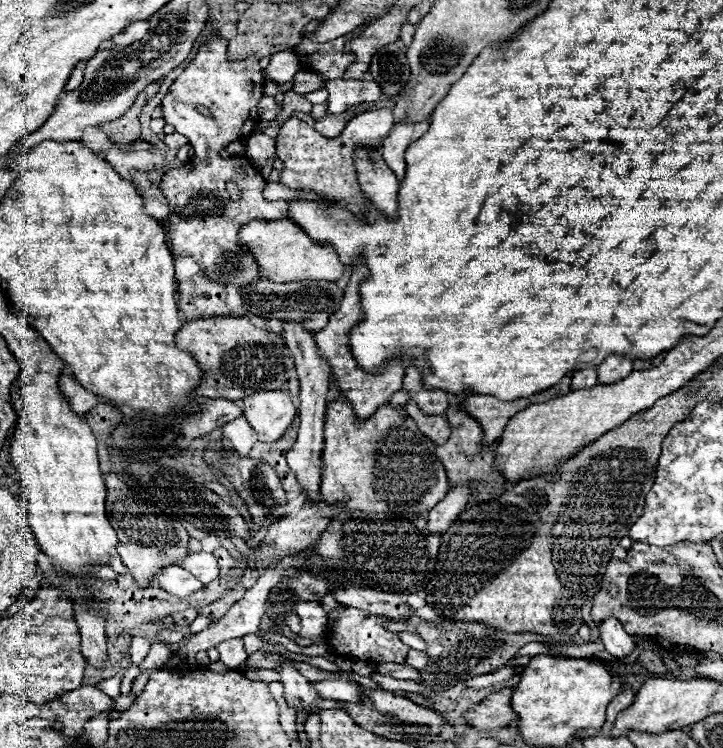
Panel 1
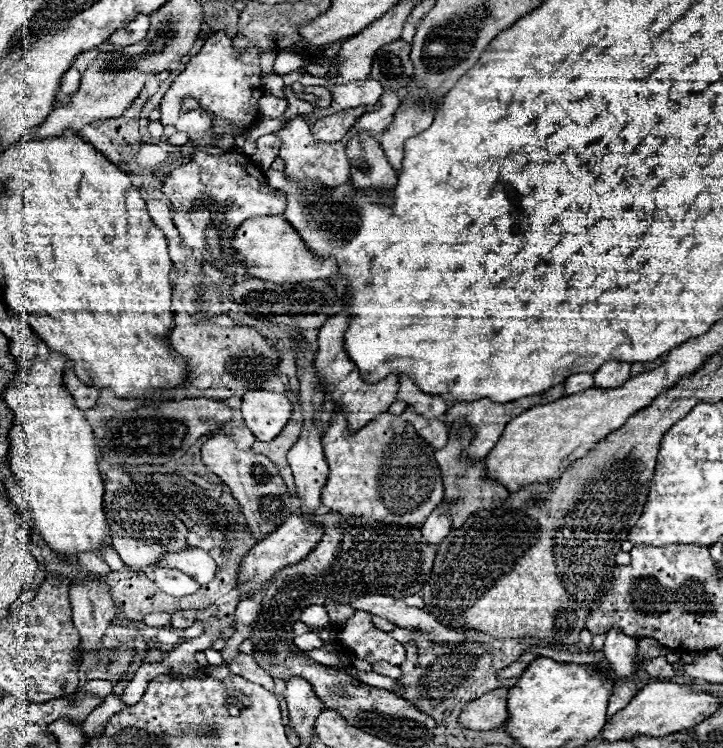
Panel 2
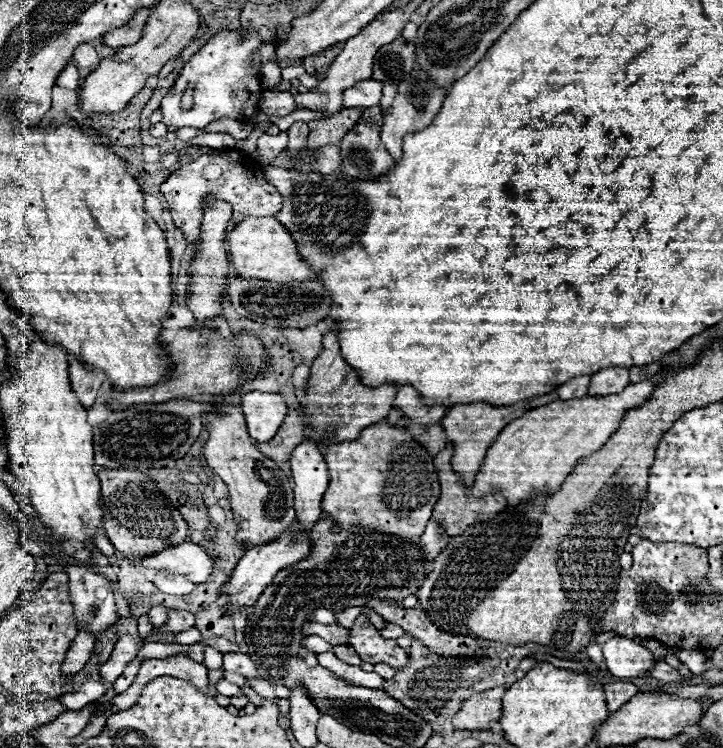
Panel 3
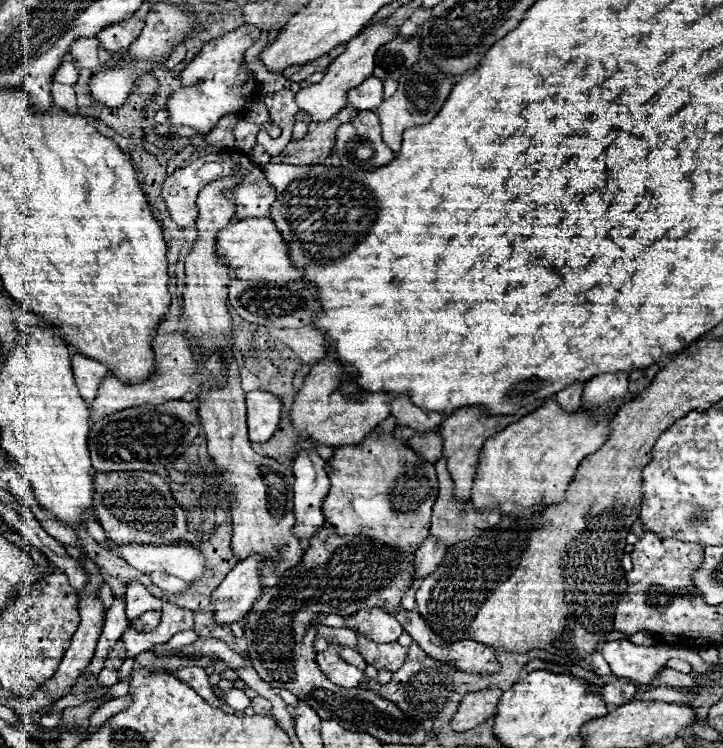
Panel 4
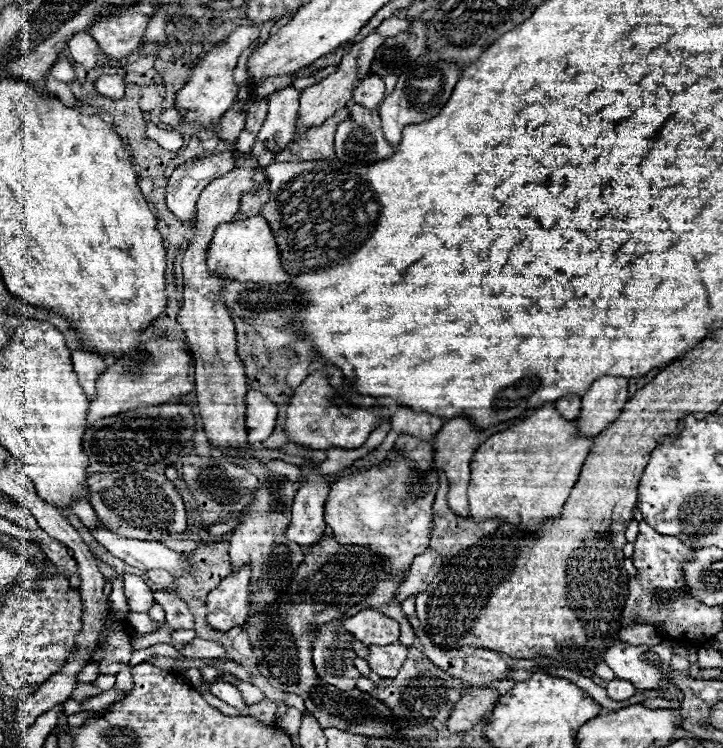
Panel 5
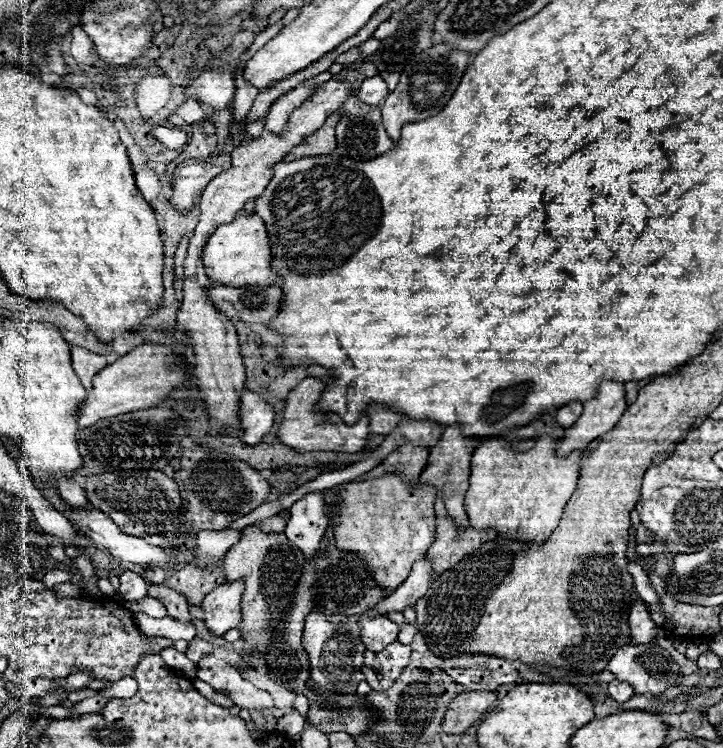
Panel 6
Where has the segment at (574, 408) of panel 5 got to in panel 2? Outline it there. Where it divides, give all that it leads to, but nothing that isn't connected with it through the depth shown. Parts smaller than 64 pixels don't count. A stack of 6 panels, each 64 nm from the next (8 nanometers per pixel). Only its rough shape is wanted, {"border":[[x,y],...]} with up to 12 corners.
{"border":[[574,374],[564,382],[564,396],[594,386],[592,374]]}

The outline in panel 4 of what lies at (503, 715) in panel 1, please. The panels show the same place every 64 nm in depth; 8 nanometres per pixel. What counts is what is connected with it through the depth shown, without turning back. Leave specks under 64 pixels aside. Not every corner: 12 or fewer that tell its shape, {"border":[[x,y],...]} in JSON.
{"border":[[500,688],[466,694],[450,720],[454,732],[496,714]]}

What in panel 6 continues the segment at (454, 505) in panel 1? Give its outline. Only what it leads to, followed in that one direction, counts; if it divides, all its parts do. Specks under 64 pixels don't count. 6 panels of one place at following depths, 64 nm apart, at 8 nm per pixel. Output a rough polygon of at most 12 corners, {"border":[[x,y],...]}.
{"border":[[426,558],[412,566],[410,576],[368,610],[368,618],[404,612],[418,602],[432,578]]}

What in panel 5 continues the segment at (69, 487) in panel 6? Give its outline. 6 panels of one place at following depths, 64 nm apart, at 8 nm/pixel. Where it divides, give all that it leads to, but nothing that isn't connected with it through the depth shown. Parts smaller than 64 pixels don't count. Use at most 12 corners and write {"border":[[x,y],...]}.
{"border":[[86,498],[72,502],[74,512],[88,528],[96,524],[96,512]]}

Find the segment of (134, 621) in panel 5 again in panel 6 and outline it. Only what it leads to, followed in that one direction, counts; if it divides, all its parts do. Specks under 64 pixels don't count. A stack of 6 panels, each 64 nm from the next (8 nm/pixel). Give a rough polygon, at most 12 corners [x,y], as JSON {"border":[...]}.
{"border":[[134,612],[148,636],[192,640],[196,628],[172,618],[148,618]]}

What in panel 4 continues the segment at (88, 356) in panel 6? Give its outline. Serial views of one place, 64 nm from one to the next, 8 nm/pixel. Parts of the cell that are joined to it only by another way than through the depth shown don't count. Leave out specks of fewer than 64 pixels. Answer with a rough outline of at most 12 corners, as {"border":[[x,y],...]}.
{"border":[[72,354],[72,370],[86,402],[92,402],[106,366]]}

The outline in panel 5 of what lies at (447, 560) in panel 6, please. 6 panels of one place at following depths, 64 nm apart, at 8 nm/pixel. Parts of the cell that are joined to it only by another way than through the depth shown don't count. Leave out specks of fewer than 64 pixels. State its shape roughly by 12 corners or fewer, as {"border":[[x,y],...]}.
{"border":[[440,472],[430,546],[448,558],[494,534],[498,522],[458,518]]}

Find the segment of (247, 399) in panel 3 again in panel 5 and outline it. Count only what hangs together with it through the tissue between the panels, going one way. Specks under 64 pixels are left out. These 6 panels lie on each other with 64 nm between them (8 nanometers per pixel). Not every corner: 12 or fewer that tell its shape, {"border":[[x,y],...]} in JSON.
{"border":[[246,394],[248,442],[264,442],[278,406],[264,394]]}

